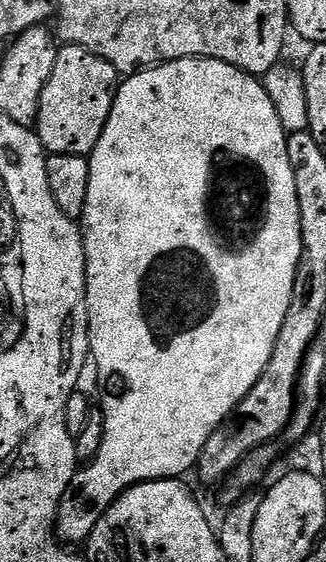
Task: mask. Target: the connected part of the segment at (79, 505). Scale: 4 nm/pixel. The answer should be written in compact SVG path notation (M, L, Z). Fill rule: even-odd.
M179 59L162 63L159 67L150 67L127 76L117 86L106 129L102 129L98 145L87 156L90 189L86 189L86 209L82 216L86 253L88 350L91 366L96 366L96 379L100 382L98 407L104 412L104 432L98 453L77 470L66 493L62 493L62 501L56 510L54 534L65 544L83 544L87 541L109 505L137 483L153 483L155 479L180 479L191 467L193 470L199 464L202 449L206 441L210 441L214 429L218 429L218 425L232 416L246 393L254 389L261 371L270 361L278 333L282 333L282 321L286 321L286 309L290 309L290 301L294 297L298 257L302 257L298 189L294 186L294 169L290 165L288 136L289 132L285 131L278 117L278 109L274 109L274 101L270 101L263 82L257 76L248 75L220 59ZM216 147L232 147L232 151L240 151L240 155L252 155L252 159L264 167L268 183L272 183L272 215L268 215L268 227L264 227L264 235L256 239L256 247L248 247L244 255L224 255L224 251L216 247L216 239L208 235L208 223L204 223L204 183L208 180L208 155L212 155Z

